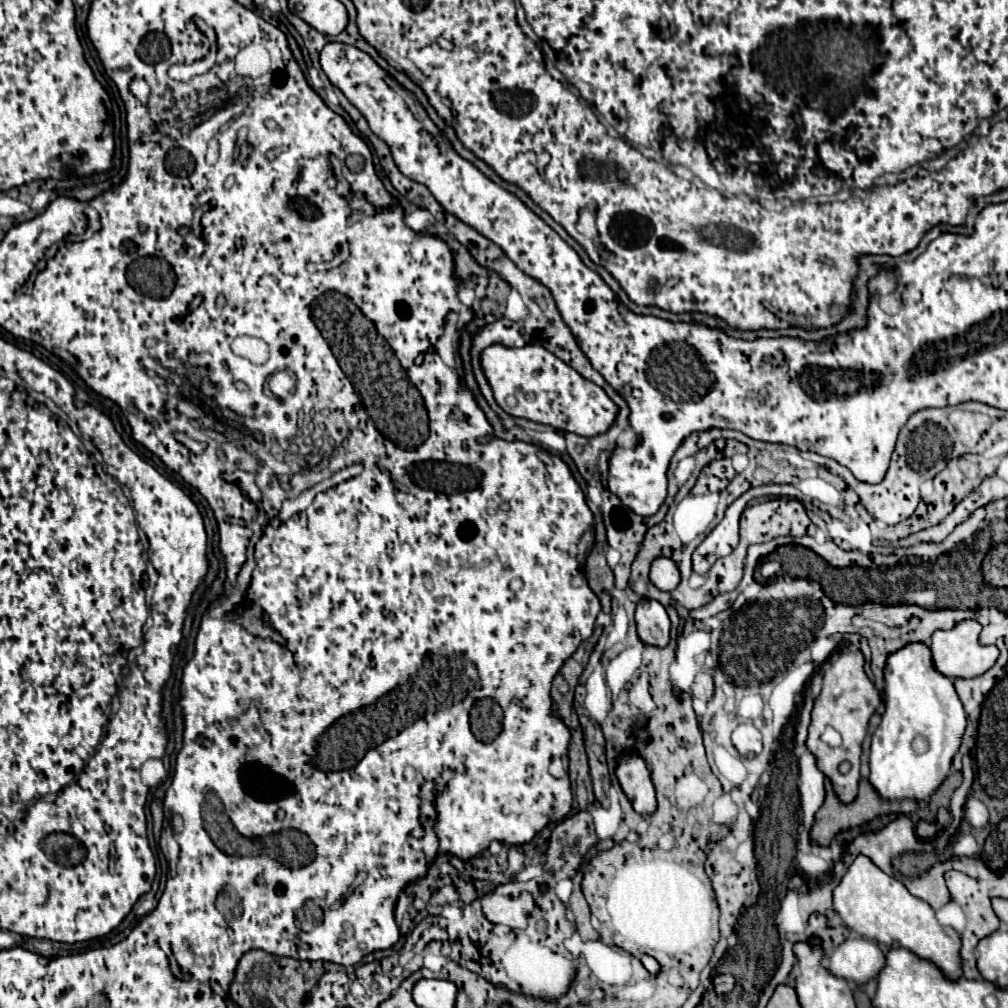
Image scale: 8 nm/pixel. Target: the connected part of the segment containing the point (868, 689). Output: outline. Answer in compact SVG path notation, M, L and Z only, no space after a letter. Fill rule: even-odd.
M860 650L852 652L842 652L836 662L830 662L828 668L824 670L824 684L822 690L816 698L816 706L812 712L812 722L810 722L810 734L806 740L806 746L816 754L820 770L830 778L834 792L842 802L852 802L858 792L858 780L860 780L860 756L862 756L862 740L868 734L868 722L874 710L880 704L880 692L876 686L870 682L870 678L864 672L864 656ZM826 726L832 726L834 730L840 732L842 744L838 748L832 748L820 740L822 732ZM848 760L852 764L848 774L840 774L838 766L840 762Z

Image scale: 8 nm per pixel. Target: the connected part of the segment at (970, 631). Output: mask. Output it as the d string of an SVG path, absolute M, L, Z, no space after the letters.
M962 620L952 630L936 630L932 634L932 642L930 642L936 670L940 670L942 674L946 674L950 678L956 678L956 676L976 678L976 676L984 674L986 670L990 670L992 664L996 662L1000 650L996 646L982 646L978 642L980 630L982 628L980 628L980 624L976 620Z

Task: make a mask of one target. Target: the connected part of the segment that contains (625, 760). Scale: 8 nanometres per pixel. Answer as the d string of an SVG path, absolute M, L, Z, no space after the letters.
M624 750L620 754L616 778L638 814L652 814L656 810L654 784L644 758L636 750Z

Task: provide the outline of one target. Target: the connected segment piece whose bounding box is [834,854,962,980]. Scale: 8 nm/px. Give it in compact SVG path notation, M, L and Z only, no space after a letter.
M858 854L844 872L842 880L834 888L834 910L850 930L862 934L864 938L872 938L884 948L908 948L916 956L932 960L950 980L962 976L958 954L960 936L956 930L940 926L934 910L924 900L912 896L900 880L882 872L872 860L868 860L868 856Z

